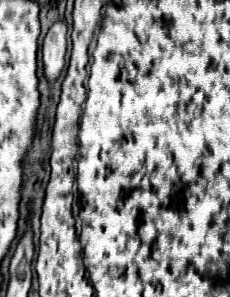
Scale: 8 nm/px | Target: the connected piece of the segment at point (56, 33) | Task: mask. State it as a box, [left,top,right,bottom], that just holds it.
[42,19,66,81]

